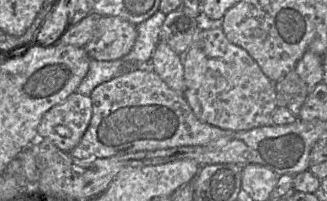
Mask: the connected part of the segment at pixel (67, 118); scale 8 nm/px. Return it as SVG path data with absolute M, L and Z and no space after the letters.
M74 92L43 115L37 129L38 139L48 139L60 150L70 152L79 144L91 118L90 96Z

